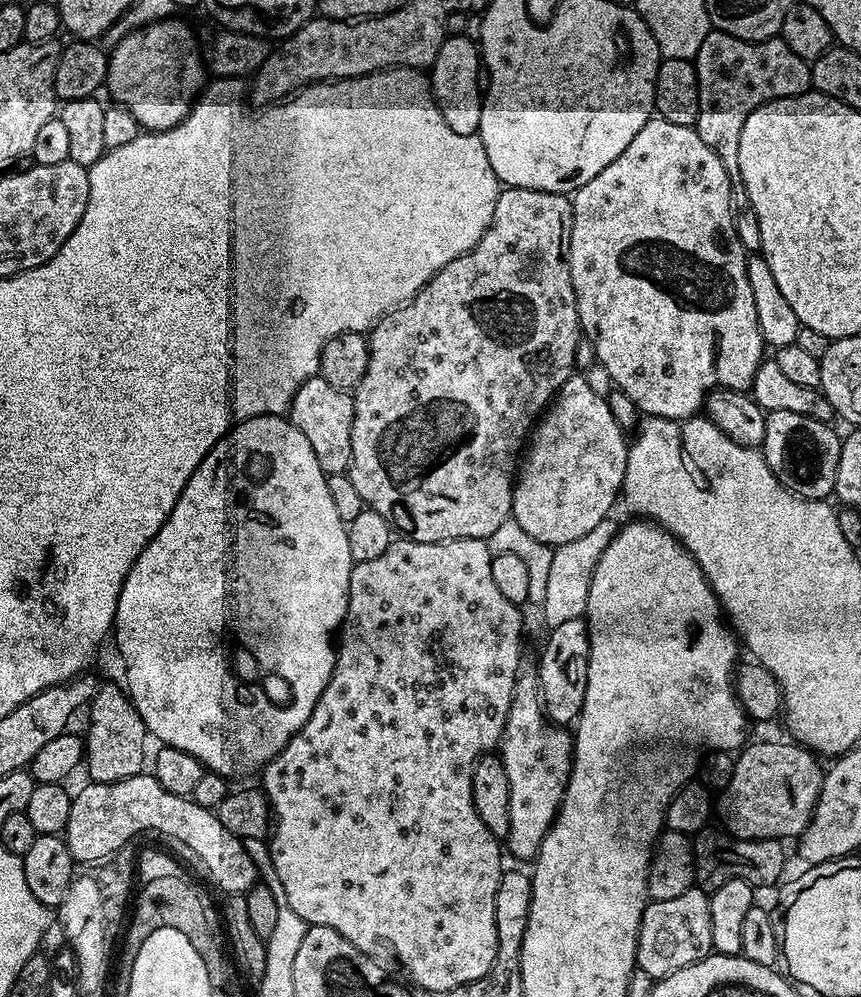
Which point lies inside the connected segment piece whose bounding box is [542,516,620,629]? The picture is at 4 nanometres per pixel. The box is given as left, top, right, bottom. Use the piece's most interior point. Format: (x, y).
(566, 593)

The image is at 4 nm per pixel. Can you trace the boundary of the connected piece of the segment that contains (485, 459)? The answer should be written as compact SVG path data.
M505 187L498 194L498 202L494 206L494 218L490 222L486 234L482 234L480 241L466 254L454 258L454 262L437 268L434 278L430 278L430 282L421 284L416 297L408 301L407 304L401 304L393 312L386 313L367 333L370 362L366 366L366 374L358 382L356 389L351 393L351 398L354 402L354 422L350 426L350 462L348 463L348 471L346 474L350 478L350 482L354 482L354 487L358 489L358 494L362 494L362 502L364 505L374 509L378 514L382 514L382 518L386 518L386 522L391 524L393 529L401 537L413 540L414 542L430 542L431 544L434 542L446 542L447 540L484 540L490 534L494 534L494 530L498 530L498 526L502 526L502 522L506 522L511 517L512 490L516 487L518 465L521 463L522 453L526 448L526 441L529 439L536 421L540 419L544 409L551 404L552 398L558 389L577 371L575 351L578 350L578 346L582 341L582 329L580 327L580 319L578 318L578 310L576 309L576 295L574 294L572 279L570 278L570 262L568 261L571 233L572 202L565 193Z

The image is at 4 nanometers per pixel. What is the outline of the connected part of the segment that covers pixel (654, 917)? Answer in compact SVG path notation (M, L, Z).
M693 886L686 894L678 894L678 898L652 900L647 904L638 930L636 967L646 970L657 981L713 955L708 898L709 893Z

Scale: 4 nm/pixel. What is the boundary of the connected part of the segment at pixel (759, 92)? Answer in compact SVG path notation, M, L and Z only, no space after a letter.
M715 30L706 34L706 42L702 42L694 63L698 74L698 118L694 127L698 138L702 138L702 142L718 154L722 166L726 166L736 231L740 233L745 252L756 254L760 252L760 234L742 182L742 166L738 166L738 138L742 138L746 118L763 104L787 96L805 95L812 88L812 70L809 61L798 58L782 38L743 40Z

